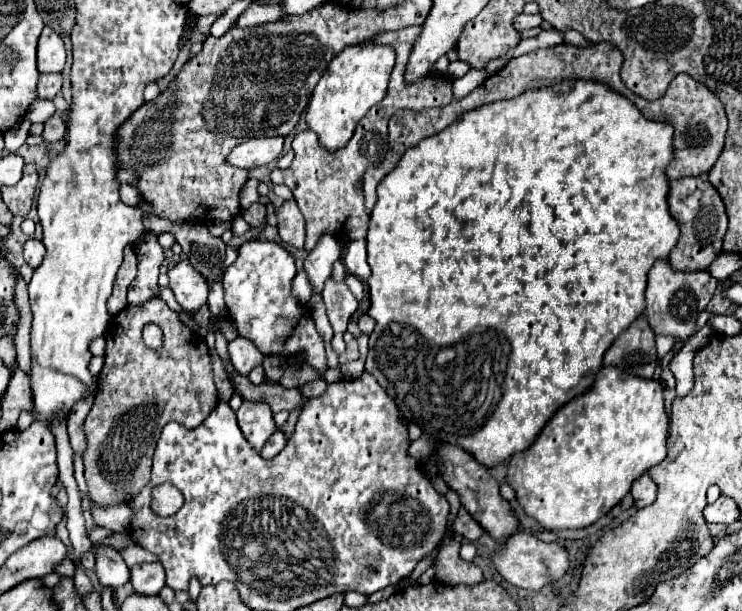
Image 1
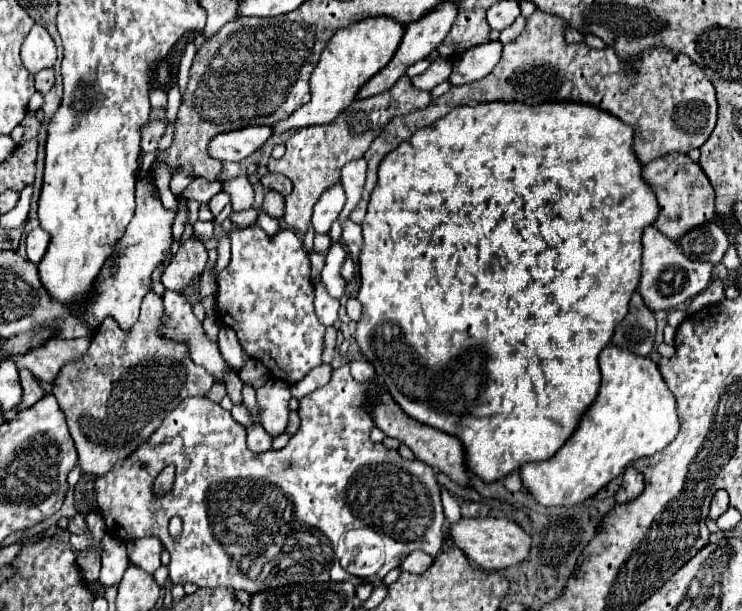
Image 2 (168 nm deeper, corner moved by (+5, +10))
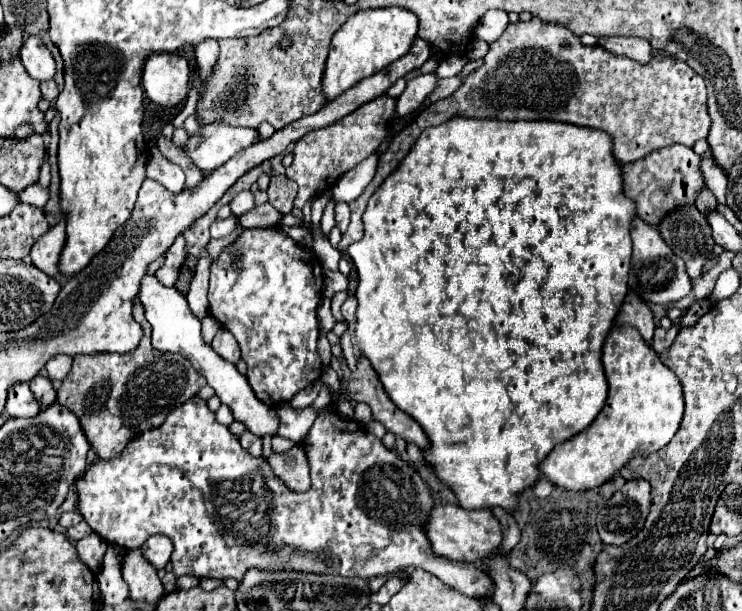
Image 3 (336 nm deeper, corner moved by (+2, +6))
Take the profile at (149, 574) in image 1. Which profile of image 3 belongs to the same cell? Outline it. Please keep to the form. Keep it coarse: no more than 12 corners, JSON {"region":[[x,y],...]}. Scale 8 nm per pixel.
{"region":[[162,534],[142,544],[142,556],[154,566],[170,562],[172,542]]}

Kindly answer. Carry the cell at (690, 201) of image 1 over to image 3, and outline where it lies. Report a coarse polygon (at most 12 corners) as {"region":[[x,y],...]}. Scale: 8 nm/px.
{"region":[[680,144],[624,164],[642,220],[696,204],[700,156]]}

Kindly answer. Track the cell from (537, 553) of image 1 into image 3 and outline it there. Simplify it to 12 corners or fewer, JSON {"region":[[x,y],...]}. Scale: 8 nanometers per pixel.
{"region":[[434,506],[426,534],[436,554],[480,562],[502,544],[490,510]]}

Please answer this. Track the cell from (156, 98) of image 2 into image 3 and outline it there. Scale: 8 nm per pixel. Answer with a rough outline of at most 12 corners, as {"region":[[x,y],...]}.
{"region":[[228,124],[204,126],[188,138],[172,138],[186,148],[200,170],[220,168],[236,152],[260,140],[258,130]]}

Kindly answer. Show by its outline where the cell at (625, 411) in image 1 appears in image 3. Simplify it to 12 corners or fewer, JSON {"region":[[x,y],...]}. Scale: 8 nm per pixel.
{"region":[[636,328],[602,352],[608,400],[540,476],[594,490],[662,450],[684,414],[676,374]]}

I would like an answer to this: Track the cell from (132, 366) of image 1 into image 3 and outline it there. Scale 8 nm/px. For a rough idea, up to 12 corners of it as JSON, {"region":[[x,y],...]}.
{"region":[[80,354],[58,388],[98,460],[164,424],[206,380],[162,358]]}

